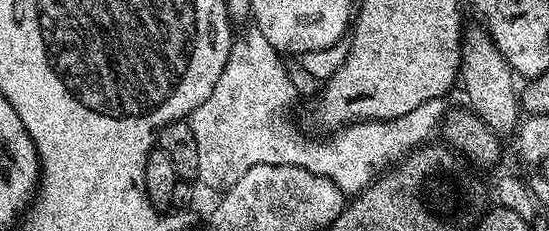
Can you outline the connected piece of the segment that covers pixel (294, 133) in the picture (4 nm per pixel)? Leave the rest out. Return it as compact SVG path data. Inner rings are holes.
M250 27L239 41L237 38L211 95L188 118L202 161L198 169L199 182L227 189L249 168L272 163L302 166L332 180L343 193L356 195L373 181L378 167L385 168L390 159L401 158L425 144L448 112L443 98L428 100L396 119L356 121L339 126L331 132L331 141L320 141L304 135L294 124L285 123L286 111L296 99L296 87L283 61L283 56L257 27Z

